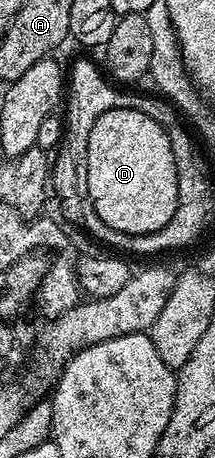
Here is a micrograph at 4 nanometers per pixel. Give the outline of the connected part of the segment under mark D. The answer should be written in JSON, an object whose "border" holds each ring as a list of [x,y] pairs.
{"border":[[[135,108],[101,114],[88,139],[88,197],[106,225],[121,233],[151,234],[168,225],[177,210],[177,167],[168,128]]]}

